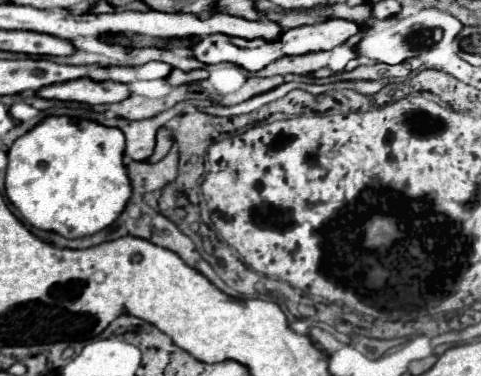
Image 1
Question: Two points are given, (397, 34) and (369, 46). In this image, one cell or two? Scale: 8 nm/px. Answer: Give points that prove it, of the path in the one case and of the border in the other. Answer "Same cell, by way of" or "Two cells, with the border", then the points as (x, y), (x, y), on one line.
Same cell, by way of (385, 45)

